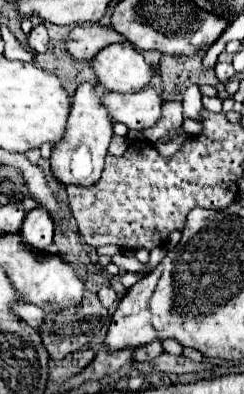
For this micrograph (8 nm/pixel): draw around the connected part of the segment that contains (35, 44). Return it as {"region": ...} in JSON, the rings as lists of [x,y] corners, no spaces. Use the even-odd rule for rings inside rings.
{"region":[[[43,24],[33,26],[33,30],[29,34],[29,46],[35,52],[45,52],[47,50],[47,28]]]}

